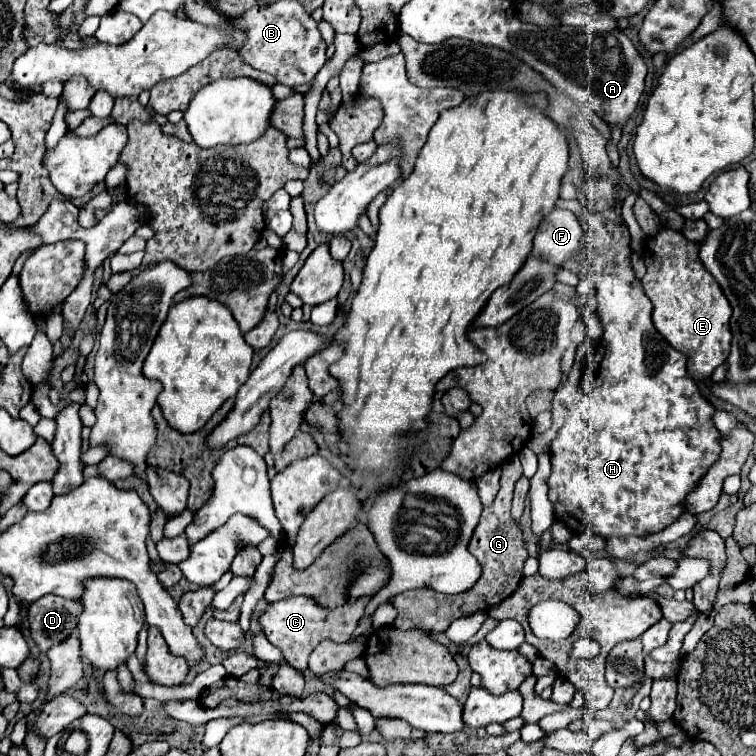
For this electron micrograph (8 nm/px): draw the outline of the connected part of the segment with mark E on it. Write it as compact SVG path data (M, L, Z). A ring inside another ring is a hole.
M660 227L660 231L646 241L644 261L648 273L642 279L644 291L654 305L654 327L674 349L688 355L688 371L696 381L710 377L712 371L728 359L732 341L732 307L716 279L712 279L710 271L698 259L698 249L700 243L686 239L682 231Z

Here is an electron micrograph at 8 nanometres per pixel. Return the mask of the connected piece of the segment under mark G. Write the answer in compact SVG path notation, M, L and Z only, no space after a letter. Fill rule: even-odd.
M514 455L512 459L508 459L502 465L502 477L500 477L500 491L494 499L494 509L492 505L486 507L482 511L480 523L472 535L472 541L468 545L470 553L480 561L482 565L482 577L478 579L476 587L462 591L460 595L440 595L438 591L432 591L430 587L422 587L422 589L410 589L404 591L400 595L396 595L392 599L392 605L398 611L396 617L396 627L406 631L412 627L418 627L426 633L430 631L446 631L448 625L458 619L458 617L466 617L472 615L476 611L486 611L494 605L498 605L500 601L504 601L508 595L514 593L514 589L518 587L520 579L522 579L522 565L528 559L528 551L524 547L522 541L522 531L518 527L518 523L510 517L510 501L512 501L512 489L514 483L520 479L522 475L522 467L518 463L518 457Z

